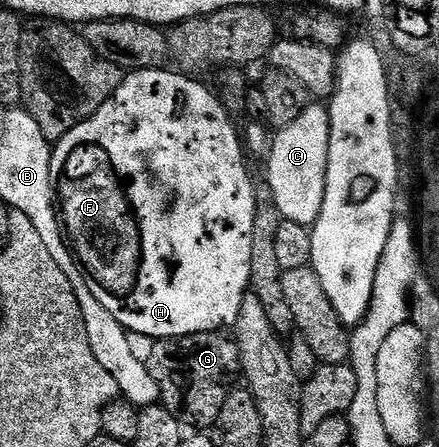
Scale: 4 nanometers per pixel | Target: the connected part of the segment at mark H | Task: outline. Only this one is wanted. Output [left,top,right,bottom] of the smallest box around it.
[52,69,255,340]

